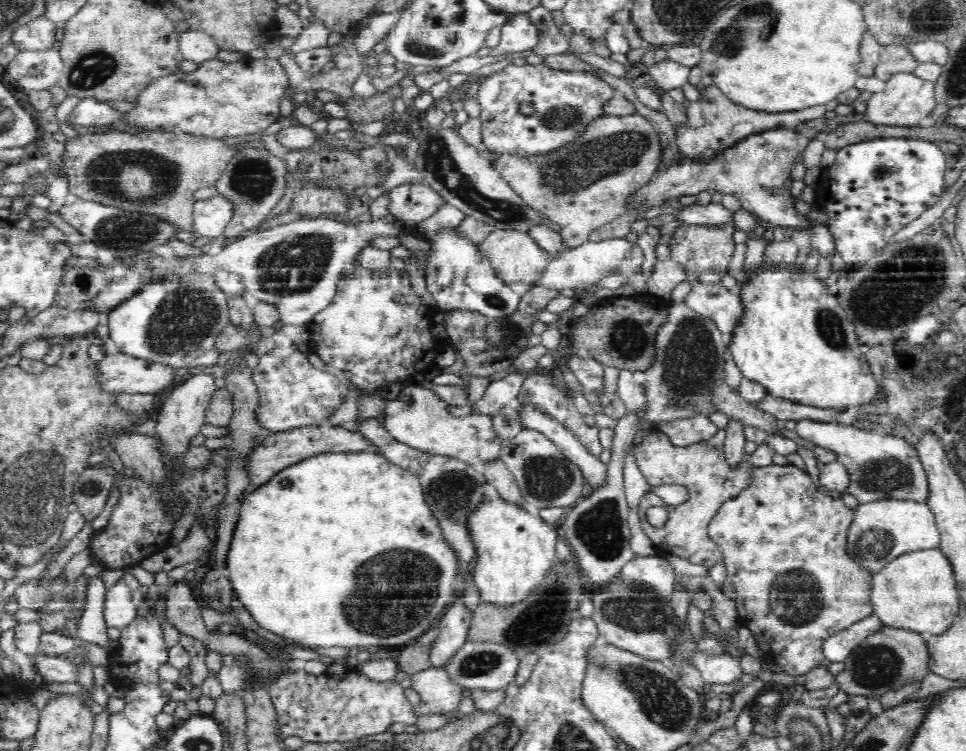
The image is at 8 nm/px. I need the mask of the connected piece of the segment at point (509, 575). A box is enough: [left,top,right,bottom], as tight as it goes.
[463,496,560,604]

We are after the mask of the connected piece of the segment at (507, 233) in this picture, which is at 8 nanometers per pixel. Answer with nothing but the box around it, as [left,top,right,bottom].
[478,229,550,286]

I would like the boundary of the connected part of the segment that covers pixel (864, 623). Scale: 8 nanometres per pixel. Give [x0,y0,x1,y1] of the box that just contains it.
[824,615,888,662]

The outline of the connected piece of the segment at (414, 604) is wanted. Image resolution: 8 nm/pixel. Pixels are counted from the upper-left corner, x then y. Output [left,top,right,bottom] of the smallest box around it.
[226,452,462,648]

